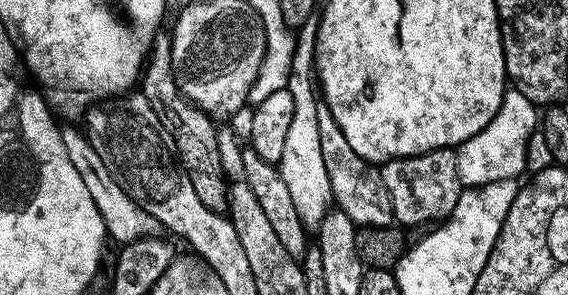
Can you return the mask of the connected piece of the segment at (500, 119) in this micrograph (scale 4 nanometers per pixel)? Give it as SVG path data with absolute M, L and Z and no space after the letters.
M516 101L502 102L499 112L493 117L491 124L487 124L487 128L456 147L457 167L462 187L481 186L497 179L522 177L525 157L529 154L529 137L532 134L534 137L539 126L539 110L531 102Z

